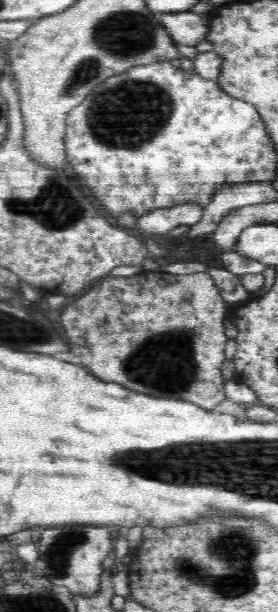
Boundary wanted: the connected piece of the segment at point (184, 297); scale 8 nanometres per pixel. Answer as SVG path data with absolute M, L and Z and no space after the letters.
M144 270L130 278L109 274L61 312L61 324L68 332L68 342L72 342L69 346L72 354L100 380L118 382L142 394L187 400L205 409L214 410L226 398L220 365L225 360L224 348L228 340L222 322L229 308L216 285L212 286L210 276L200 272L188 276L166 274L163 270Z

